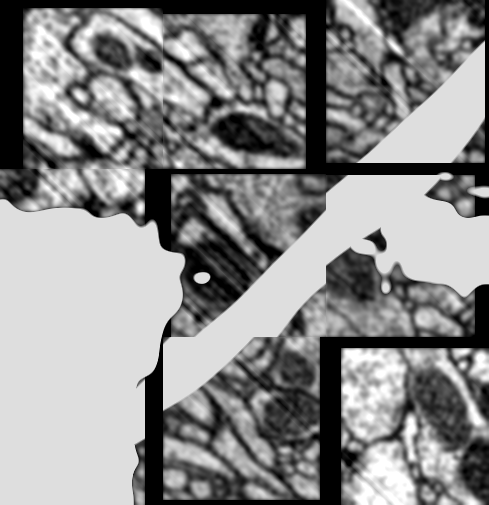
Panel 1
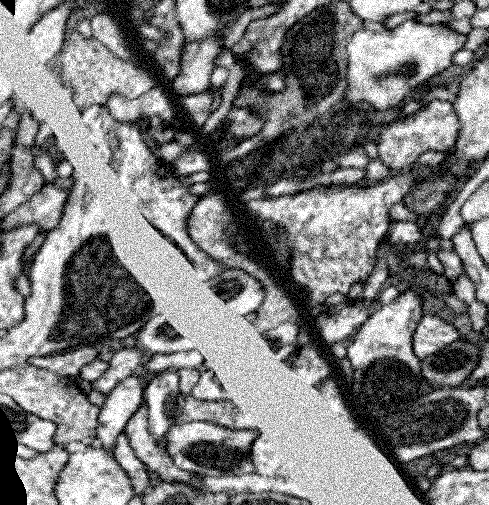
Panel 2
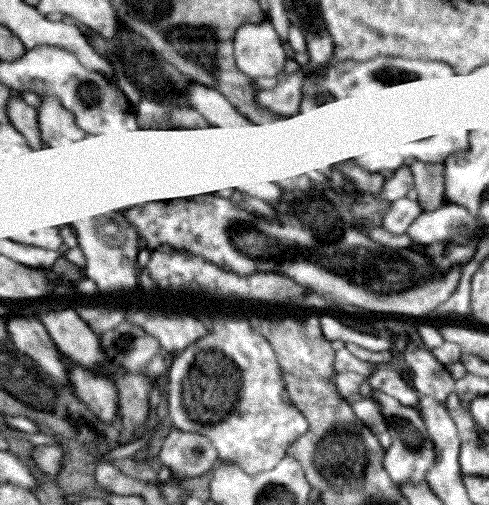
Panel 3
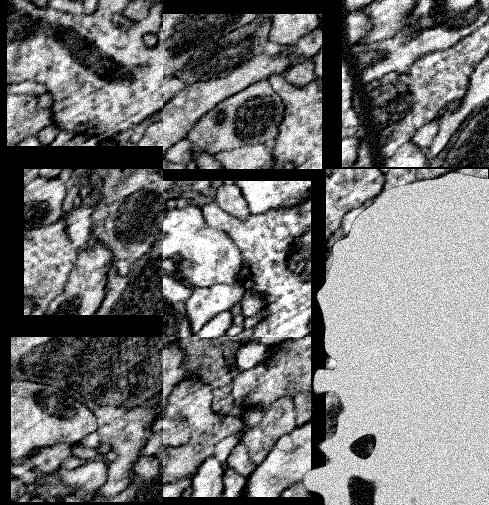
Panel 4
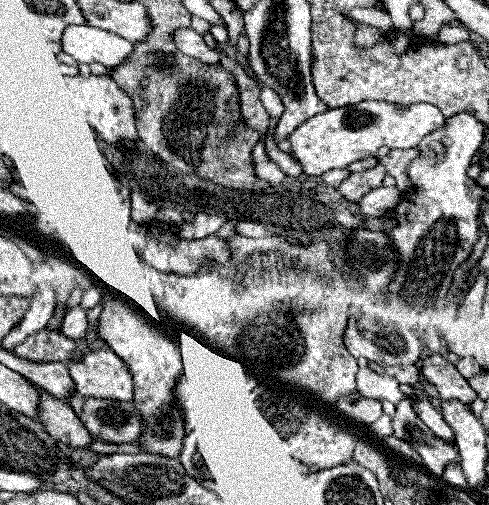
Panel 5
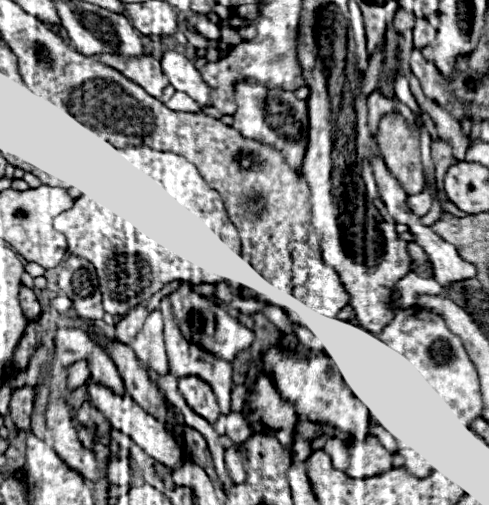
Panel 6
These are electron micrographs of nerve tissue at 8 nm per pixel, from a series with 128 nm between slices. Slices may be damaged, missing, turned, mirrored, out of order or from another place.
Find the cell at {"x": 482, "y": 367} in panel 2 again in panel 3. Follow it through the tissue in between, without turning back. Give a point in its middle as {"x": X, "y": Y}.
{"x": 103, "y": 398}

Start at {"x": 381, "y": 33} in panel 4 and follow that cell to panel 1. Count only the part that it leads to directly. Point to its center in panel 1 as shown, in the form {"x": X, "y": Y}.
{"x": 277, "y": 95}

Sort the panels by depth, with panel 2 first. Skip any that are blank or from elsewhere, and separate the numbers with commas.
2, 5, 3, 6, 1, 4

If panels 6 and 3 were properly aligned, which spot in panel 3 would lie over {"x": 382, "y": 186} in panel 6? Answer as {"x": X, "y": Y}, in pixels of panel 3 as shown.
{"x": 278, "y": 202}

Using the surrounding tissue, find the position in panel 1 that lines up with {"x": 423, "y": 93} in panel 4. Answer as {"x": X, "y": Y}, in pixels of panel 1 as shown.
{"x": 280, "y": 208}

